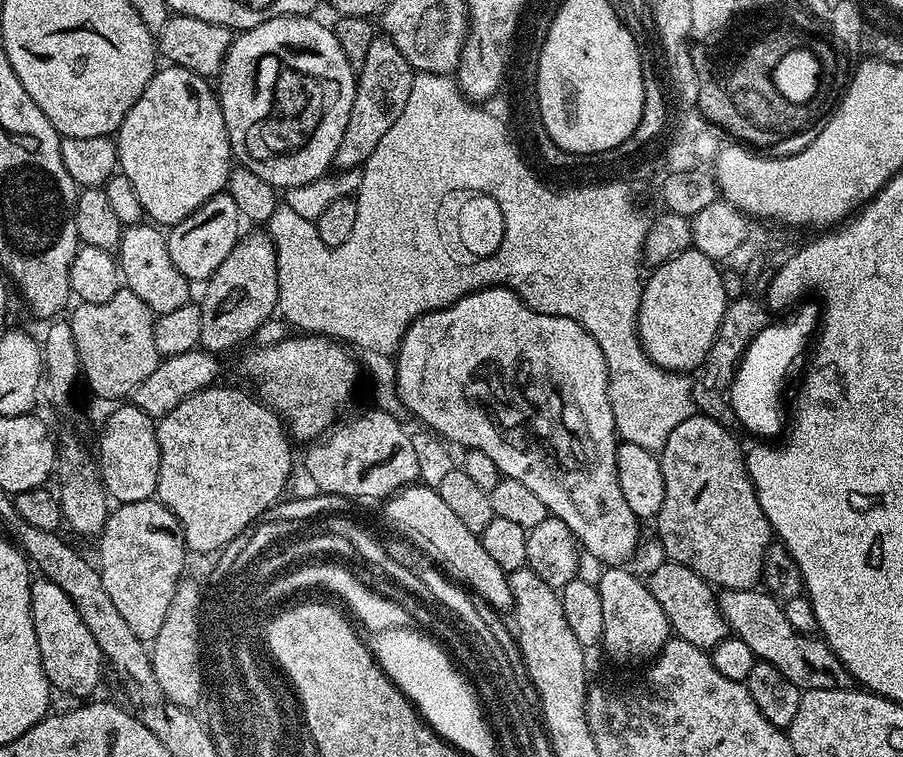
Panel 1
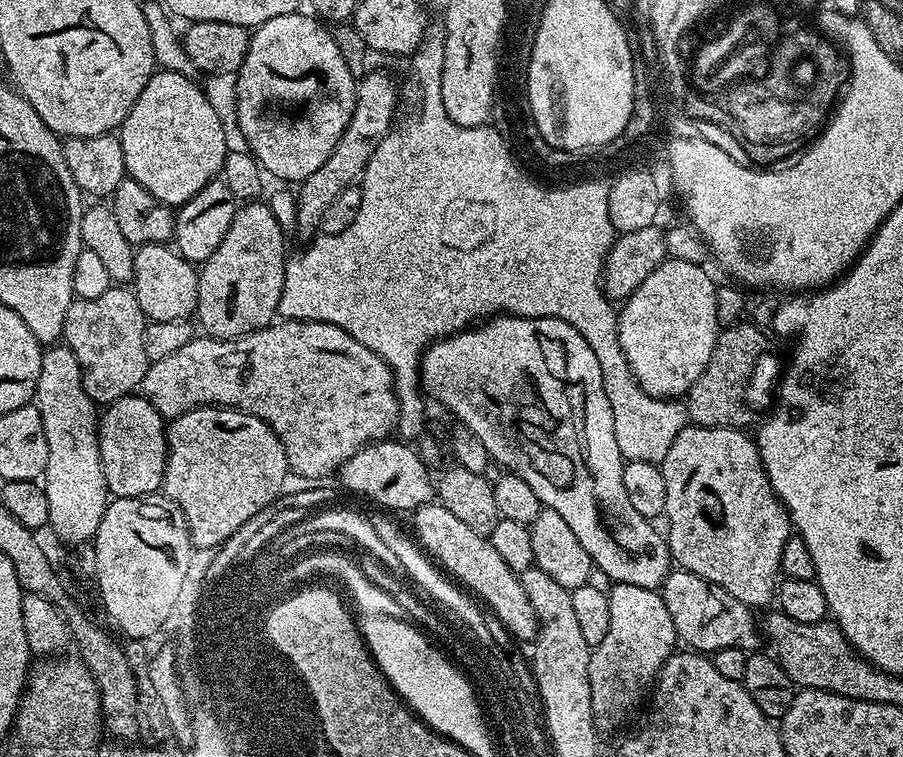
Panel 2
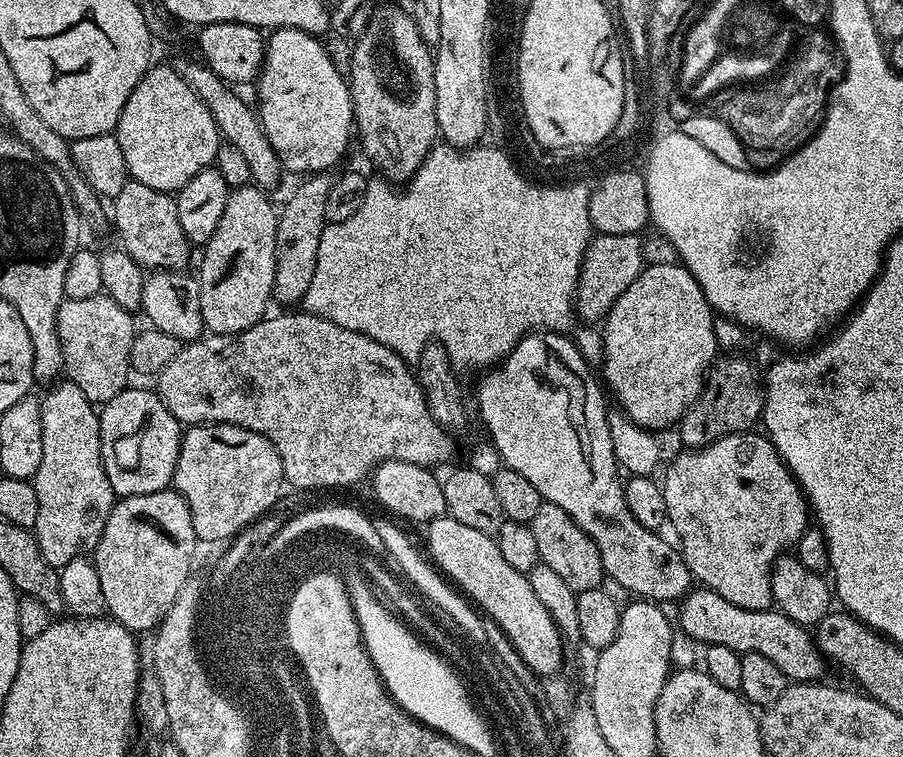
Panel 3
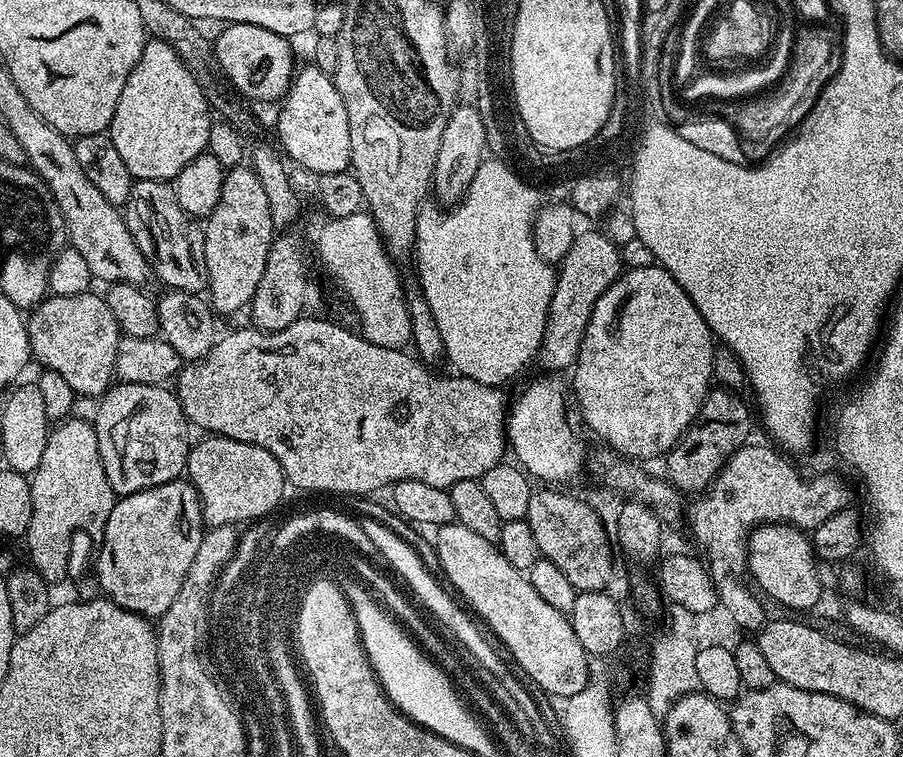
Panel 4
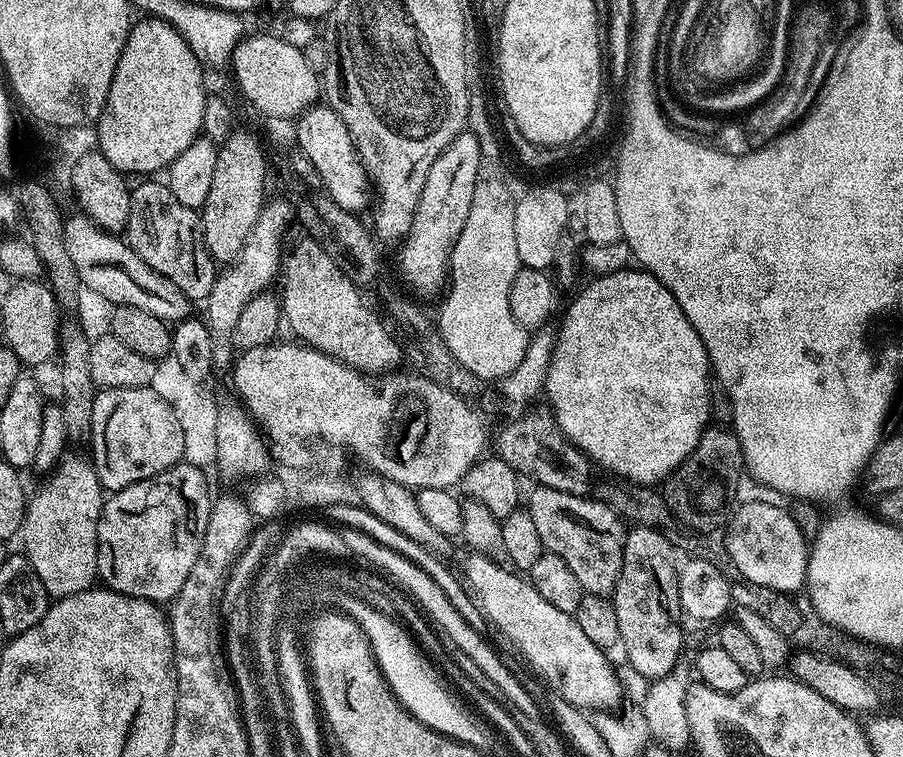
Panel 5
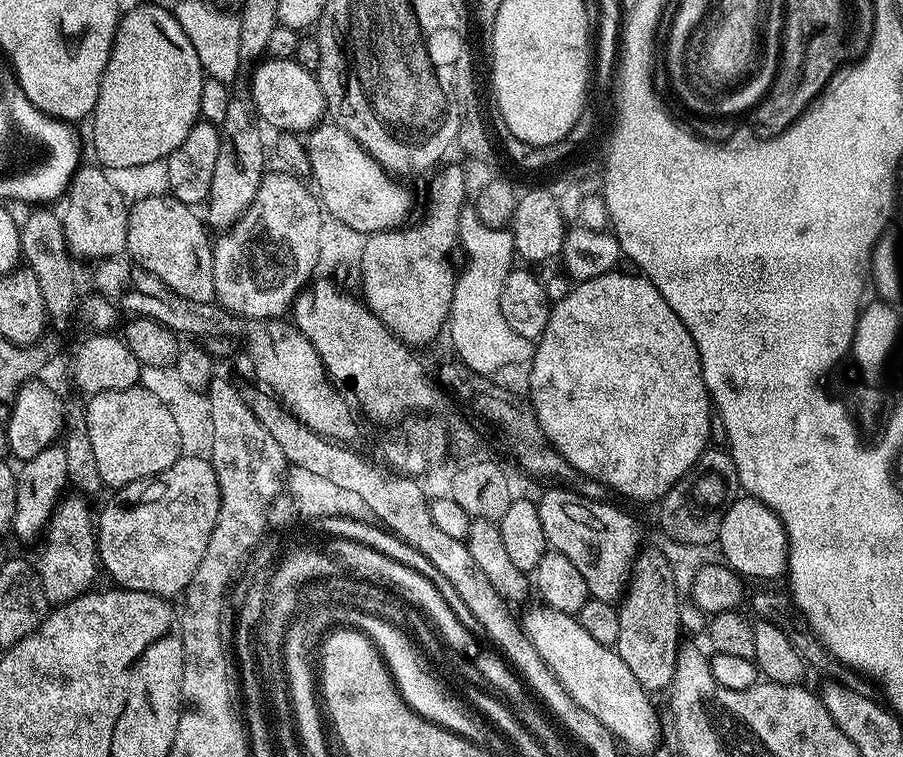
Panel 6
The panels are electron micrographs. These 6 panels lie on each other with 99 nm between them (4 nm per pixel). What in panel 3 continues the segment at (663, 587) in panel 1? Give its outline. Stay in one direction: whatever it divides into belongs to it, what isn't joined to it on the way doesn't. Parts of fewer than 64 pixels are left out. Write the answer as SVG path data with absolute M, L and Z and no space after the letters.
M696 586L679 601L680 628L700 646L717 644L730 646L730 650L738 653L753 652L762 654L782 670L792 682L816 682L826 669L824 655L816 645L813 633L803 624L795 624L779 610L759 612L758 610L742 610L742 606L734 606L734 602L726 602L722 594L703 586Z

